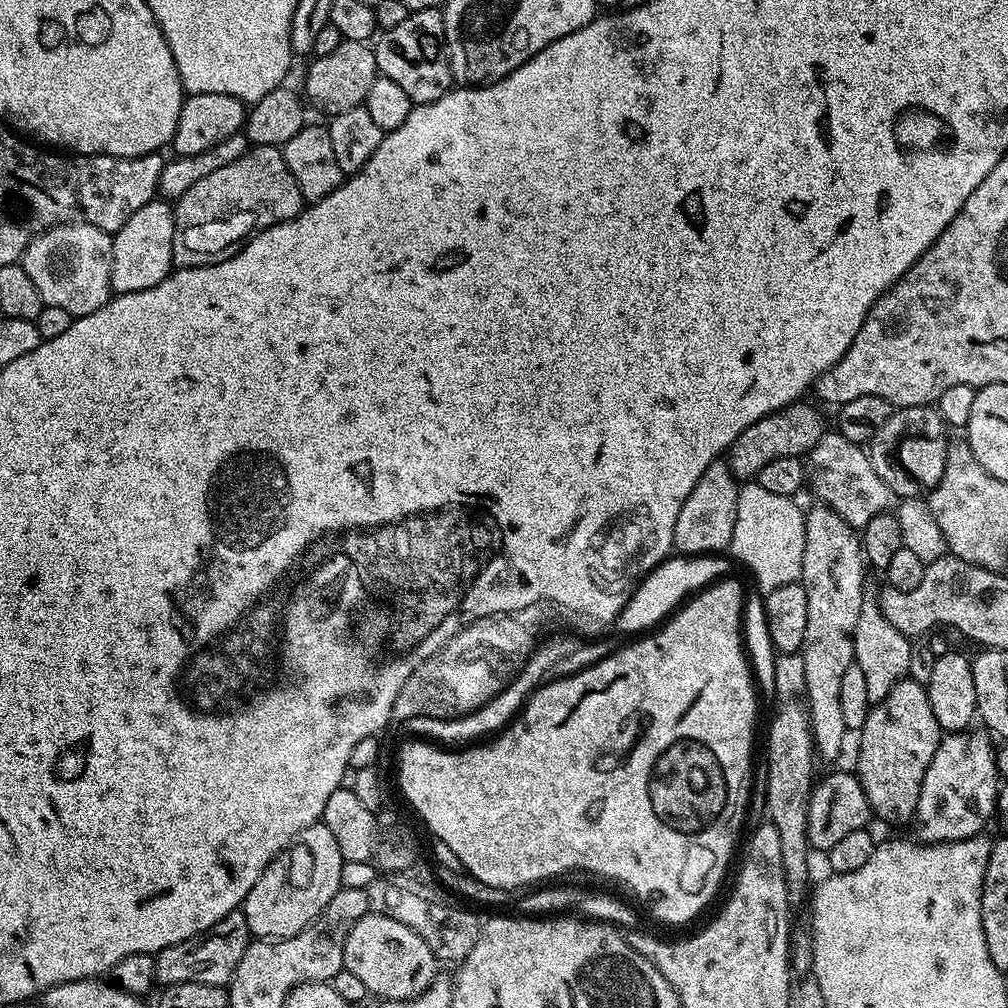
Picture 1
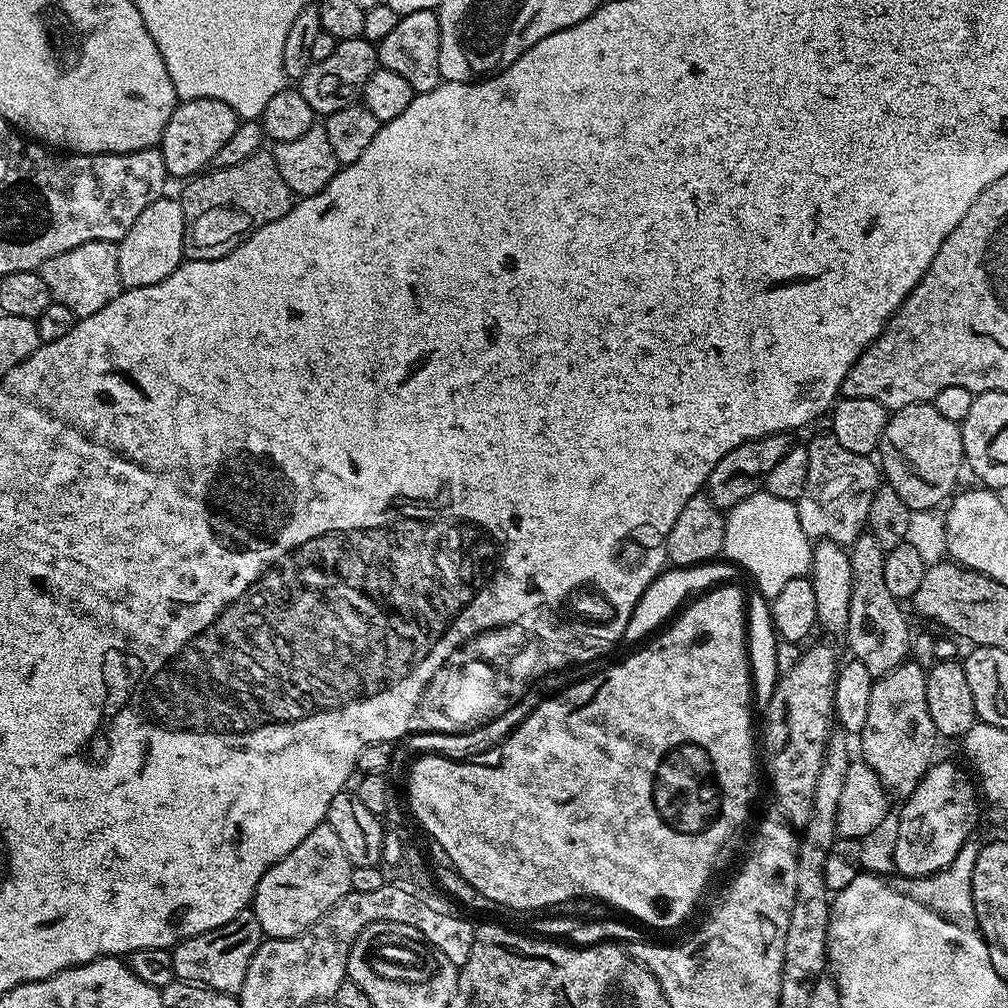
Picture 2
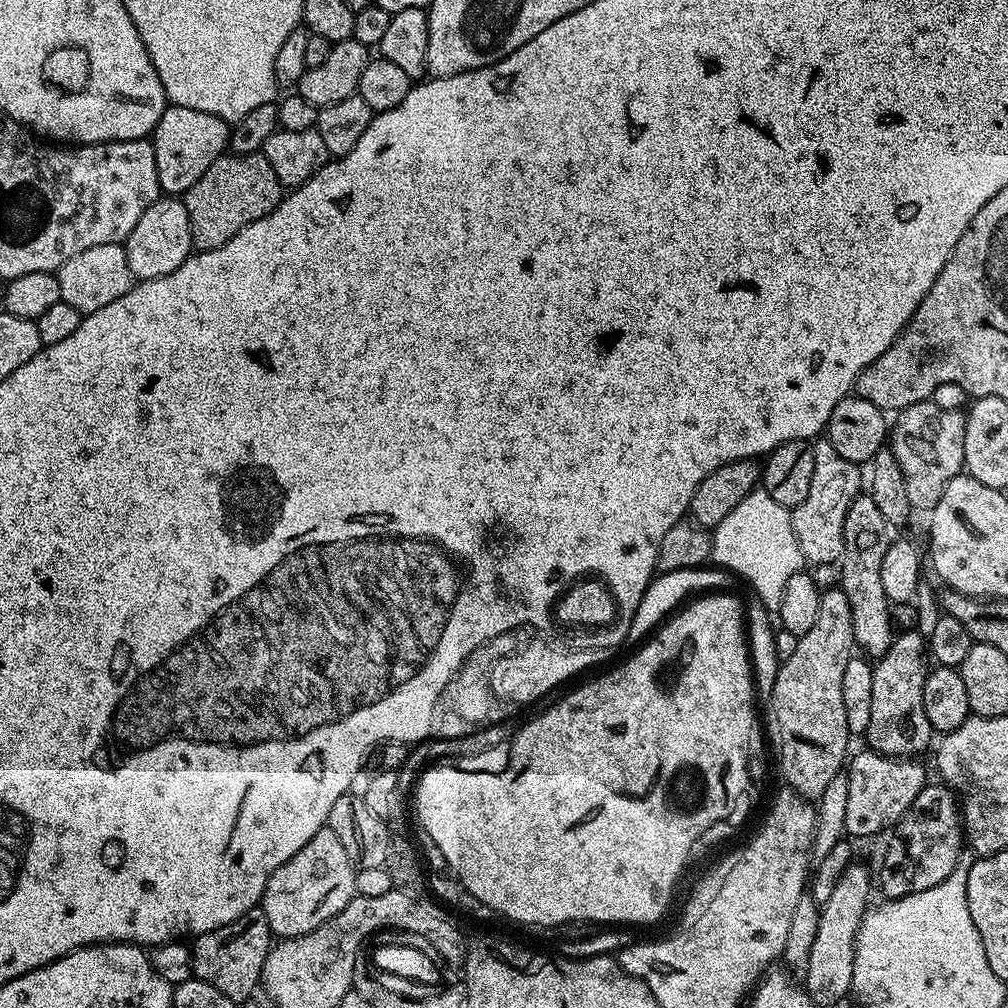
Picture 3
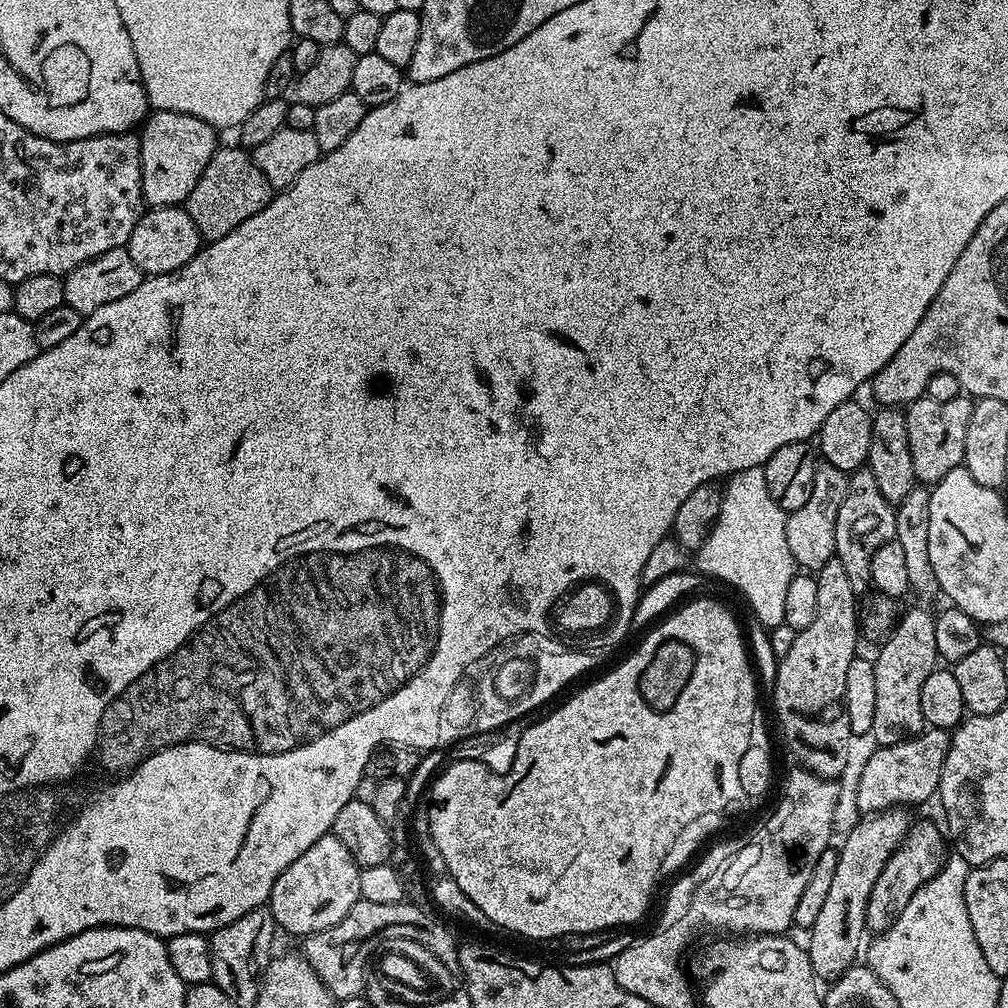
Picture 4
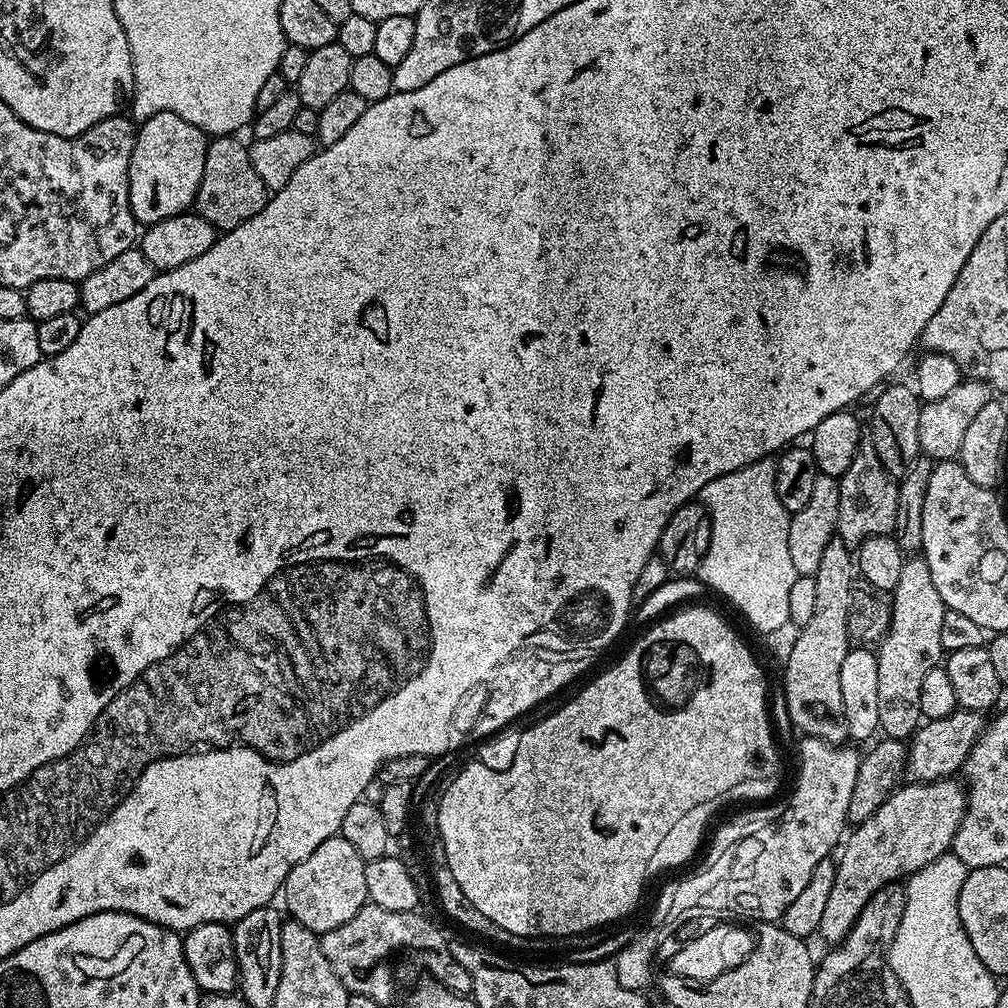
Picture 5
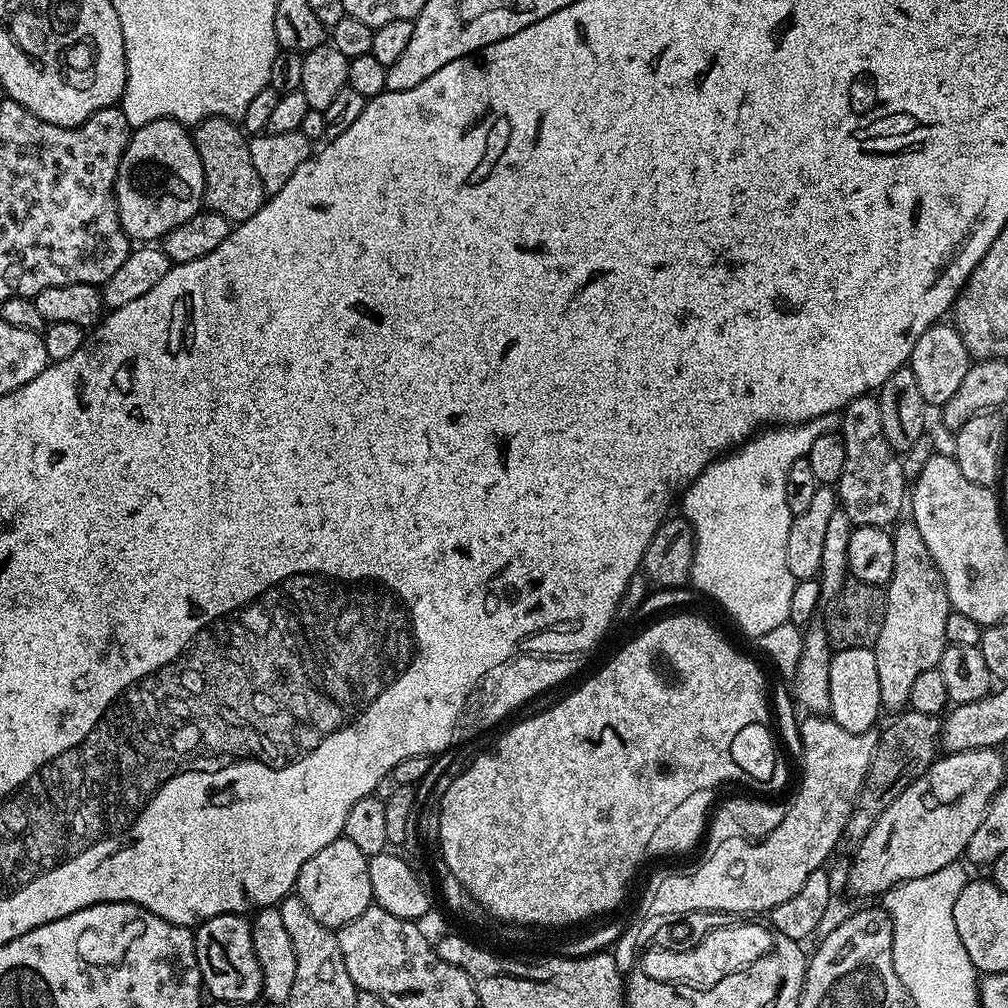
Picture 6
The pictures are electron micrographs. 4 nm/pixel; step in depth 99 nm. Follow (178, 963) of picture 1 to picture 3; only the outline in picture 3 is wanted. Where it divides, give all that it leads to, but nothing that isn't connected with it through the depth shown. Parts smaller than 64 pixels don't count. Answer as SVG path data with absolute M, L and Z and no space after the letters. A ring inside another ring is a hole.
M263 907L251 908L242 918L230 922L226 926L218 926L218 930L203 932L191 941L192 975L202 982L210 982L226 998L237 1002L248 1000L252 991L257 991L261 983L260 975L268 957L268 950L274 943L270 926L266 922Z

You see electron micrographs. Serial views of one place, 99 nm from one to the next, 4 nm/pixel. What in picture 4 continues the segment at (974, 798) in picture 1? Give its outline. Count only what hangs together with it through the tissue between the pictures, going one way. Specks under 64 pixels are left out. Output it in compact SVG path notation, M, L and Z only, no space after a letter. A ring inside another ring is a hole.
M932 820L915 823L904 835L903 843L894 850L894 854L890 854L890 862L886 862L882 874L878 874L878 882L874 882L874 890L870 890L868 899L868 928L874 930L873 933L879 934L889 928L902 914L902 910L906 910L916 891L944 867L946 836L941 825L937 824Z

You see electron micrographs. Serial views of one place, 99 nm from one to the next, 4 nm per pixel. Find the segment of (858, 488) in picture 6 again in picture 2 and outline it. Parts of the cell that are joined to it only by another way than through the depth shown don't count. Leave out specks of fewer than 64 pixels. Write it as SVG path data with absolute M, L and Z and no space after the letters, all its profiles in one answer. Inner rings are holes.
M861 534L850 546L848 552L853 586L850 590L850 608L848 648L851 659L862 662L870 670L873 678L884 676L894 666L905 663L910 656L913 629L908 629L908 620L904 617L901 601L890 594L882 574L886 549L870 534Z

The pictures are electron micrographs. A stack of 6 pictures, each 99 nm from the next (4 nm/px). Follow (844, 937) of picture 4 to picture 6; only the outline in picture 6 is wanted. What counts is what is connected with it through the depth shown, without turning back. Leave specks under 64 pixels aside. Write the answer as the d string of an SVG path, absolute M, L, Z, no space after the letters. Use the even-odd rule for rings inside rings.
M979 748L965 752L949 752L937 758L913 784L906 786L890 806L882 813L882 818L874 822L870 834L862 838L862 846L851 857L852 865L848 868L848 888L856 896L883 897L885 892L905 884L914 878L926 878L942 866L957 863L967 853L970 838L974 830L982 826L992 805L992 799L1001 784L1005 783L1004 760L994 748Z

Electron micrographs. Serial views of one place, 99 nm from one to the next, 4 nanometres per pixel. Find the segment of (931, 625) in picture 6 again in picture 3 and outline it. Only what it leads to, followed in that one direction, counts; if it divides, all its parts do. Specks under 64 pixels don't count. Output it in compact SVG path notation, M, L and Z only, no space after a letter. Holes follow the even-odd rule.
M904 630L893 639L890 650L875 661L872 673L874 687L873 700L870 702L870 726L866 733L867 747L873 752L881 752L884 756L897 758L916 758L924 752L934 740L934 733L930 726L930 718L926 718L926 706L922 706L922 690L926 686L926 678L930 671L929 649L926 647L925 637L915 630Z

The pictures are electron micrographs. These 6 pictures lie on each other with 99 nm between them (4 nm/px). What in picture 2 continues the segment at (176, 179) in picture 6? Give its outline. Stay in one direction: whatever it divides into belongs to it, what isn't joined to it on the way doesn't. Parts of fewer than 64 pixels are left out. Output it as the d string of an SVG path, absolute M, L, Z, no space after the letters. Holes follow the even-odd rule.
M214 98L177 103L158 145L169 177L192 178L203 173L215 161L218 150L230 142L230 137L240 122L240 117L234 110L230 110L230 106L226 106L226 102L218 102Z

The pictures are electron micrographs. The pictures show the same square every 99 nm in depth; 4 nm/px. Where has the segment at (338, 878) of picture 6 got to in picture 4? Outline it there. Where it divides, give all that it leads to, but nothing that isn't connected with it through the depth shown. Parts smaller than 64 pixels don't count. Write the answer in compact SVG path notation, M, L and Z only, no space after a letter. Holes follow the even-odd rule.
M329 834L318 838L302 858L294 858L294 862L286 866L278 882L274 882L267 907L276 920L277 929L284 931L285 928L290 935L303 938L342 922L350 906L360 899L360 870L354 858L350 858L350 850L346 850L336 836Z

